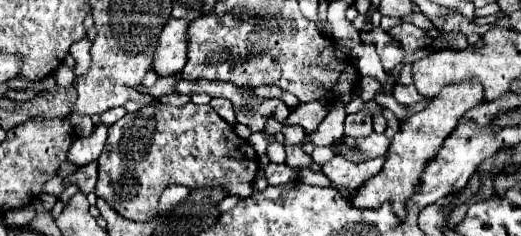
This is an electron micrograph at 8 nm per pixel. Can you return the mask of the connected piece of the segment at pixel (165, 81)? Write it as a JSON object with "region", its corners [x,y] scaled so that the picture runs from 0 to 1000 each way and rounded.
{"region":[[[345,314],[311,326],[305,331],[305,339],[292,369],[273,369],[273,386],[276,386],[278,398],[286,398],[294,411],[328,398],[332,394],[328,381],[345,335]]]}

